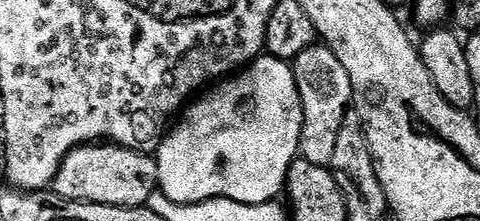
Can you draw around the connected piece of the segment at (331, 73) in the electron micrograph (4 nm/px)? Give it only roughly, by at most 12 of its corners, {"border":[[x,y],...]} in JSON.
{"border":[[317,43],[292,61],[302,107],[299,156],[329,166],[352,85]]}

